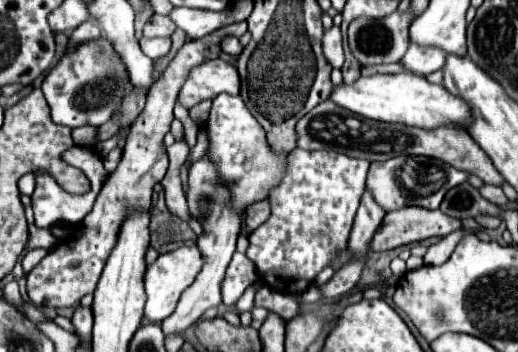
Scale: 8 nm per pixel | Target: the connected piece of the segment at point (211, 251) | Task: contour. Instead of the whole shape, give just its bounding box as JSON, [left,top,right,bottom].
[161,153,243,333]

